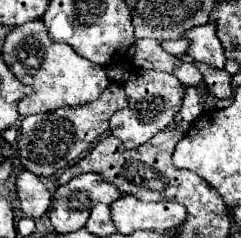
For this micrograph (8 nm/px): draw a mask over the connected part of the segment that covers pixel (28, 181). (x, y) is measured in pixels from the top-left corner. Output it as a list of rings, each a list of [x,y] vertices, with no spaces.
[[[28,170],[20,172],[16,188],[18,188],[18,198],[20,198],[20,208],[26,216],[40,218],[50,208],[52,194],[42,184],[42,180],[38,176],[34,176],[32,172],[28,172]]]

